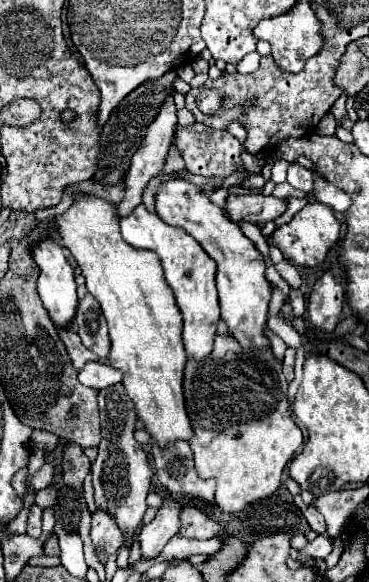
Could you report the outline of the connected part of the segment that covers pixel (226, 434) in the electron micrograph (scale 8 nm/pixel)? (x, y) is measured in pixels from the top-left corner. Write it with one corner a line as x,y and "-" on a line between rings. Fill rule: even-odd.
230,333
216,335
212,353
202,359
188,359
184,369
184,403
194,435
190,447
194,451
196,471
202,479
216,479
216,503
226,513
236,513
252,501
272,495
282,481
282,471
302,445
302,431
288,411
288,381
282,375
282,363
268,347
242,349

